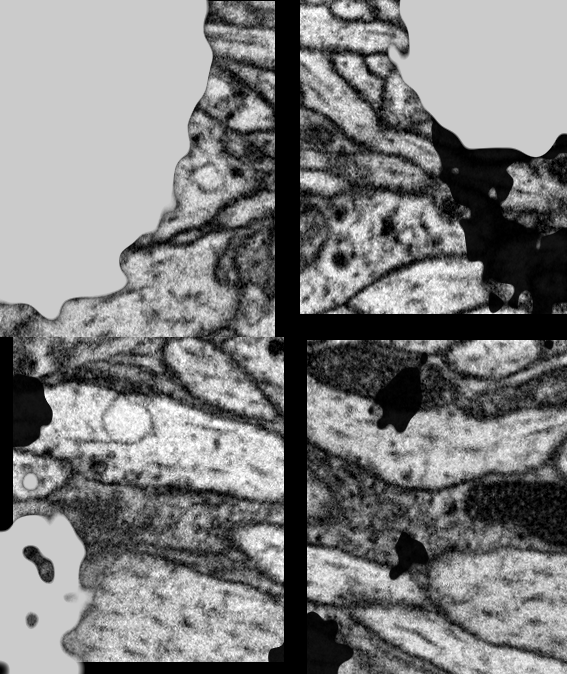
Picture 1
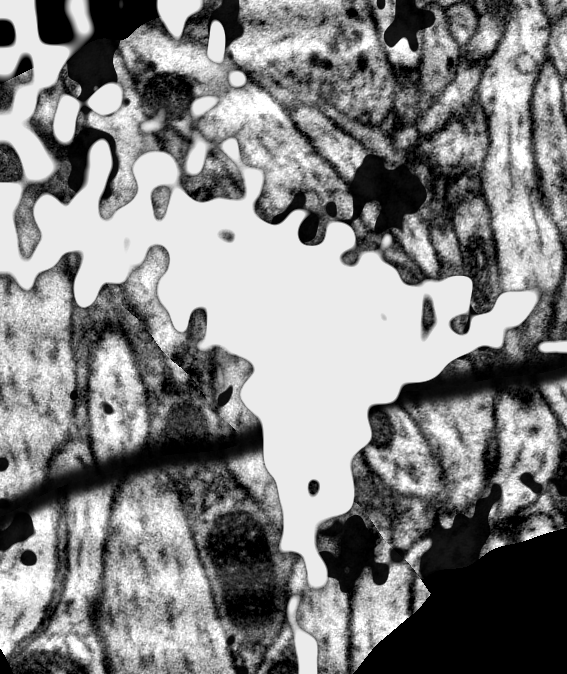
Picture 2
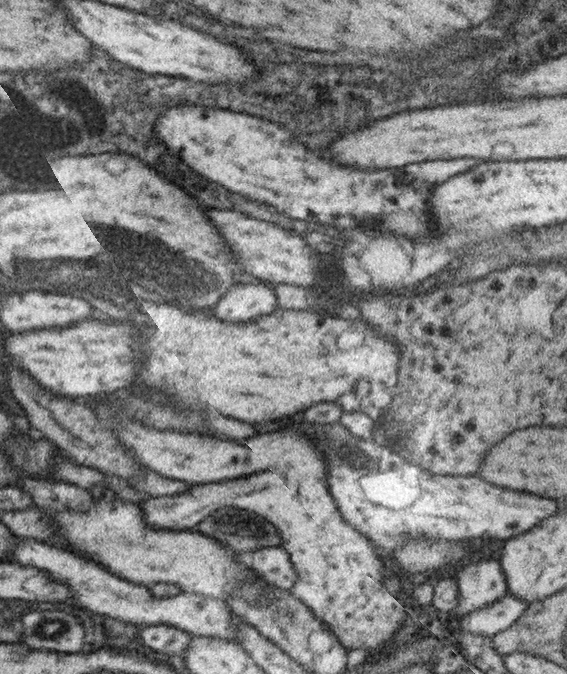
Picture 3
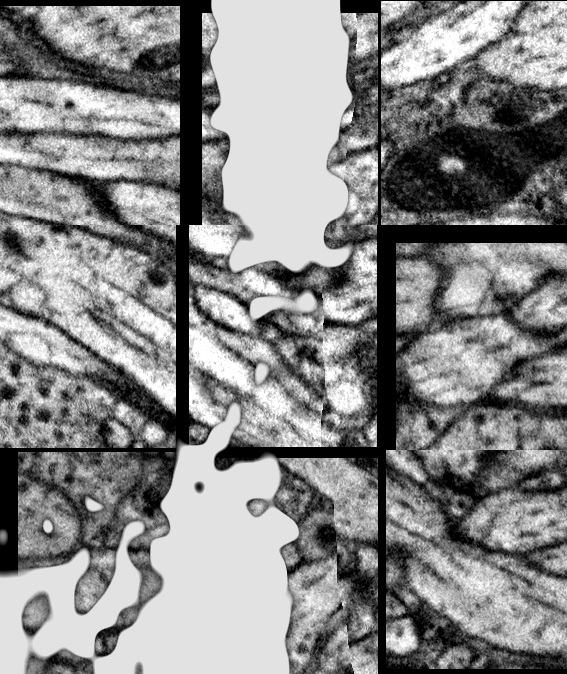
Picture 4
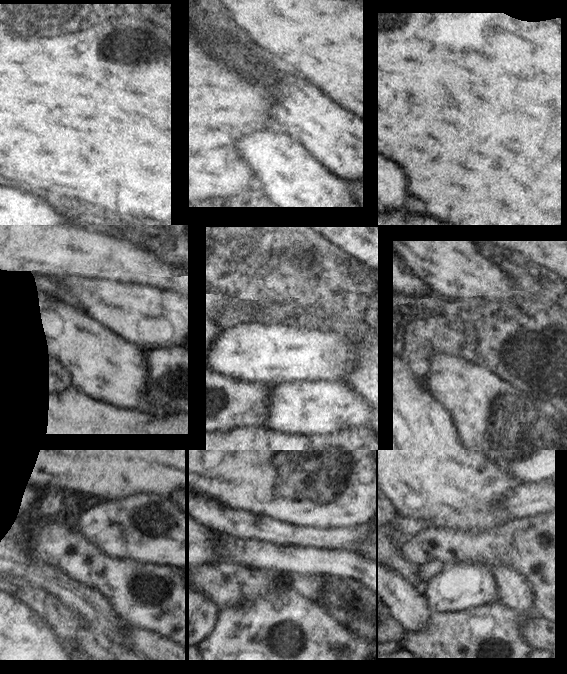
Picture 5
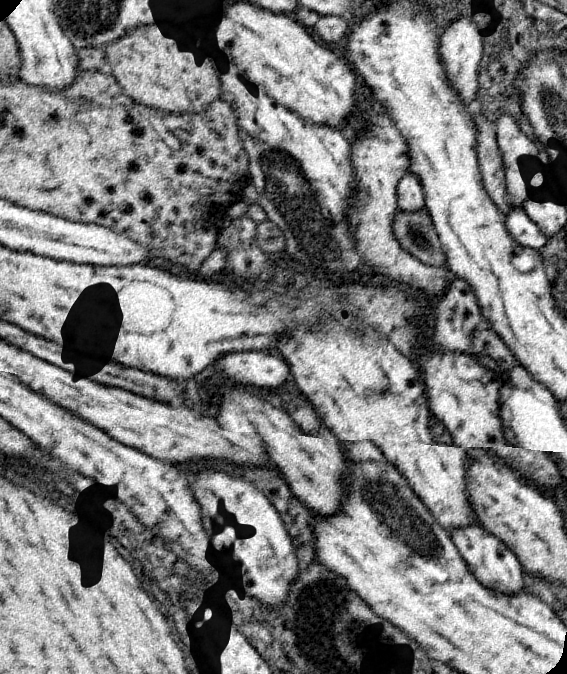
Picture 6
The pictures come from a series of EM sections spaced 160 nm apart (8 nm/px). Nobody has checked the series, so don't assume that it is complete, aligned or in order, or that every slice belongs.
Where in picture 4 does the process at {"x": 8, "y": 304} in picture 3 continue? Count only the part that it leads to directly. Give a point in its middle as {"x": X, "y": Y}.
{"x": 562, "y": 299}

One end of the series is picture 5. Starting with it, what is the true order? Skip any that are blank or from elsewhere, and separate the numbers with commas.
5, 2, 1, 3, 6, 4

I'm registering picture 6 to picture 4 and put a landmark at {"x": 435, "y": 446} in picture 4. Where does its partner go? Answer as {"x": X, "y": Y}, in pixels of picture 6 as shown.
{"x": 448, "y": 410}

